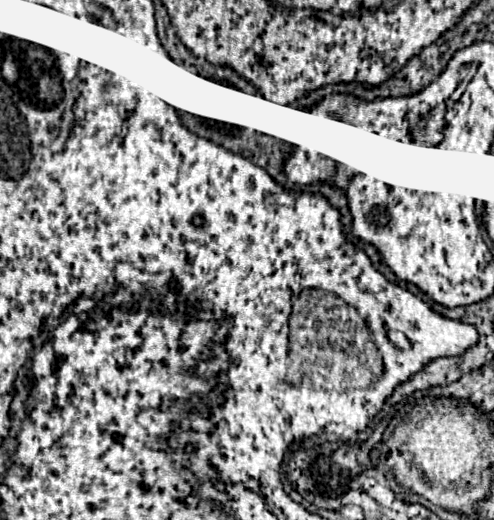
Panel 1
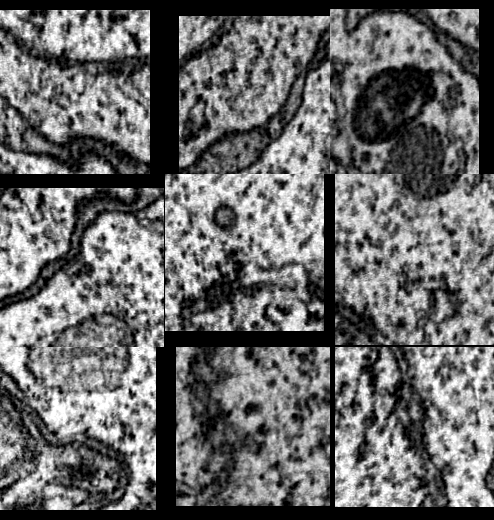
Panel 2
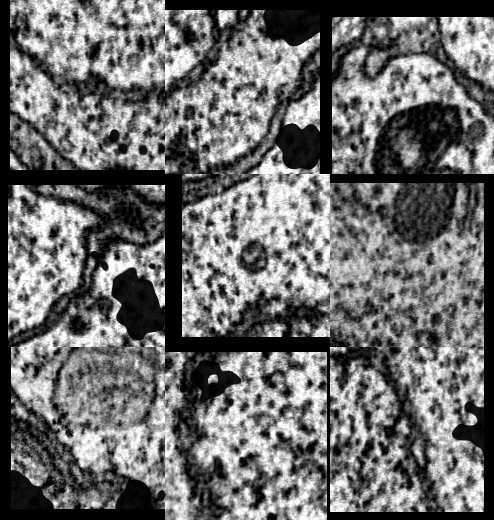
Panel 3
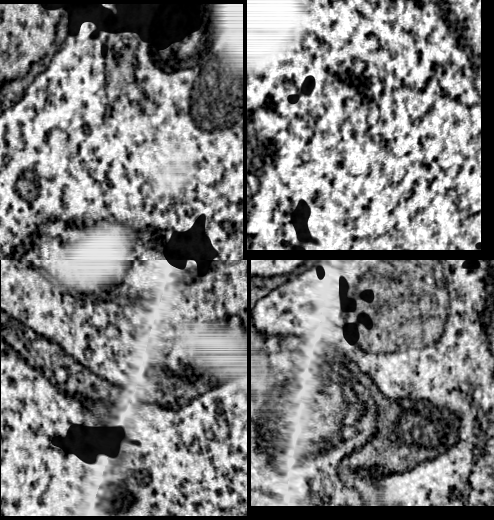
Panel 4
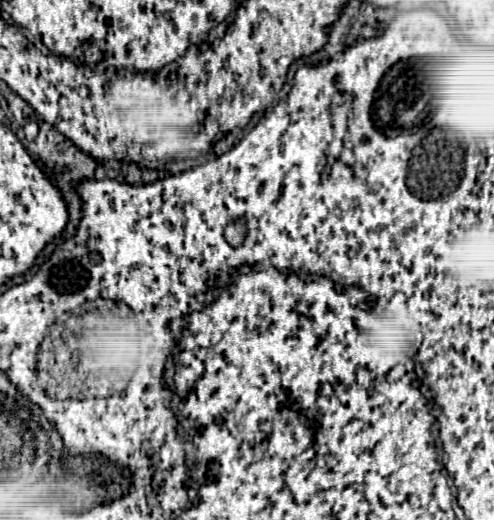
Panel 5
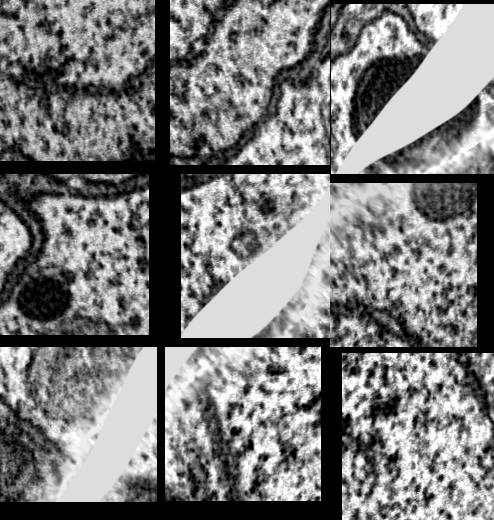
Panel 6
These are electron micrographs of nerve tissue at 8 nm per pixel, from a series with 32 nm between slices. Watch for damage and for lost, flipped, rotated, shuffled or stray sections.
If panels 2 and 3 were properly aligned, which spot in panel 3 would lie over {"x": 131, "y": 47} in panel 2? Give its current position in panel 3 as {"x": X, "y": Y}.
{"x": 160, "y": 69}

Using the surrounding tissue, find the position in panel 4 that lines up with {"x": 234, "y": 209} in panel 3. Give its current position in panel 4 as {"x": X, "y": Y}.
{"x": 5, "y": 138}

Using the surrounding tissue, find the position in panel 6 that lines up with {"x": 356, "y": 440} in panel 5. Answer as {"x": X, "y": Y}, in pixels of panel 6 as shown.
{"x": 415, "y": 457}

